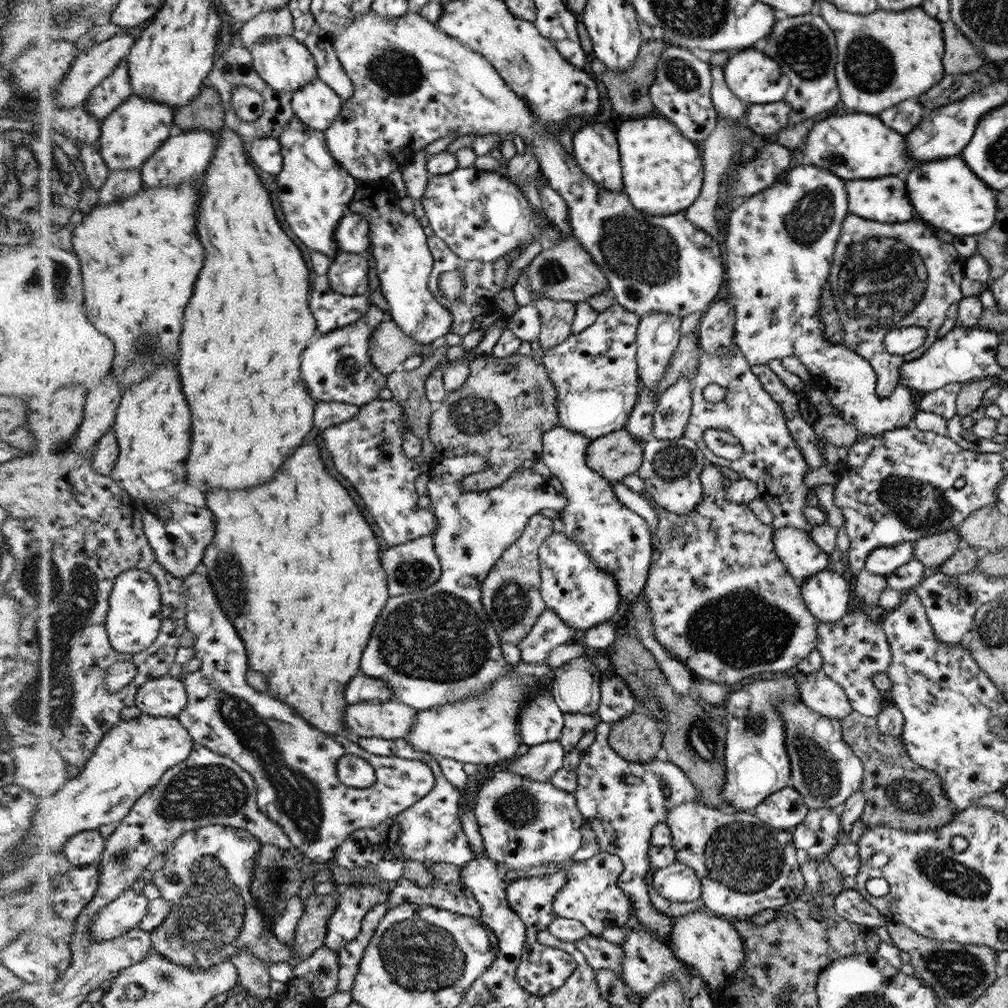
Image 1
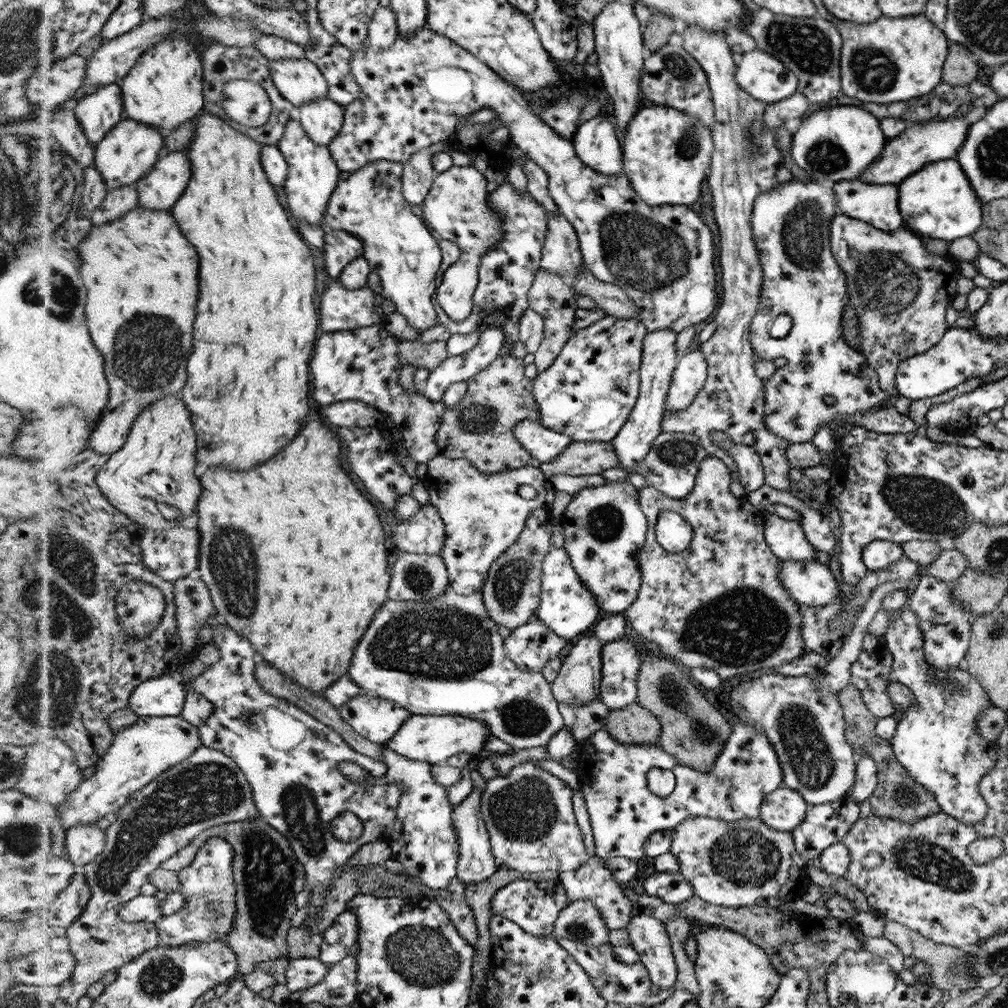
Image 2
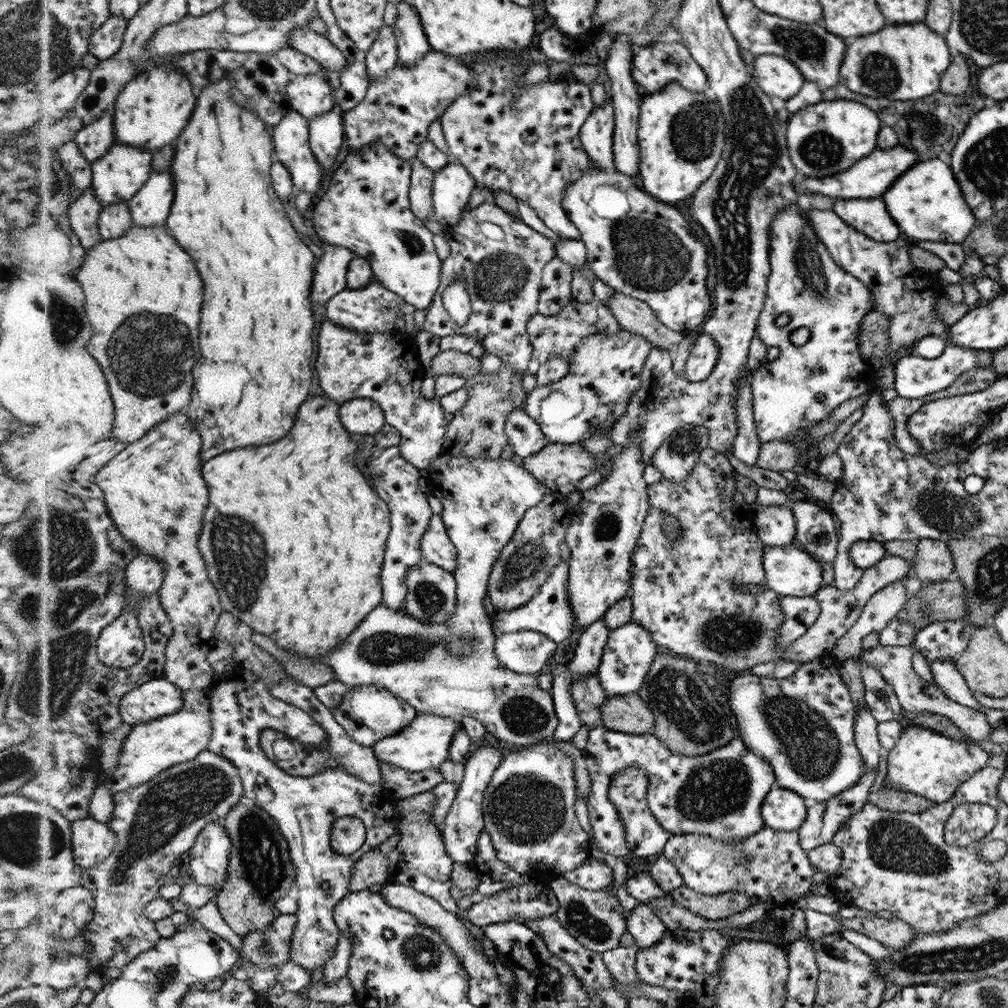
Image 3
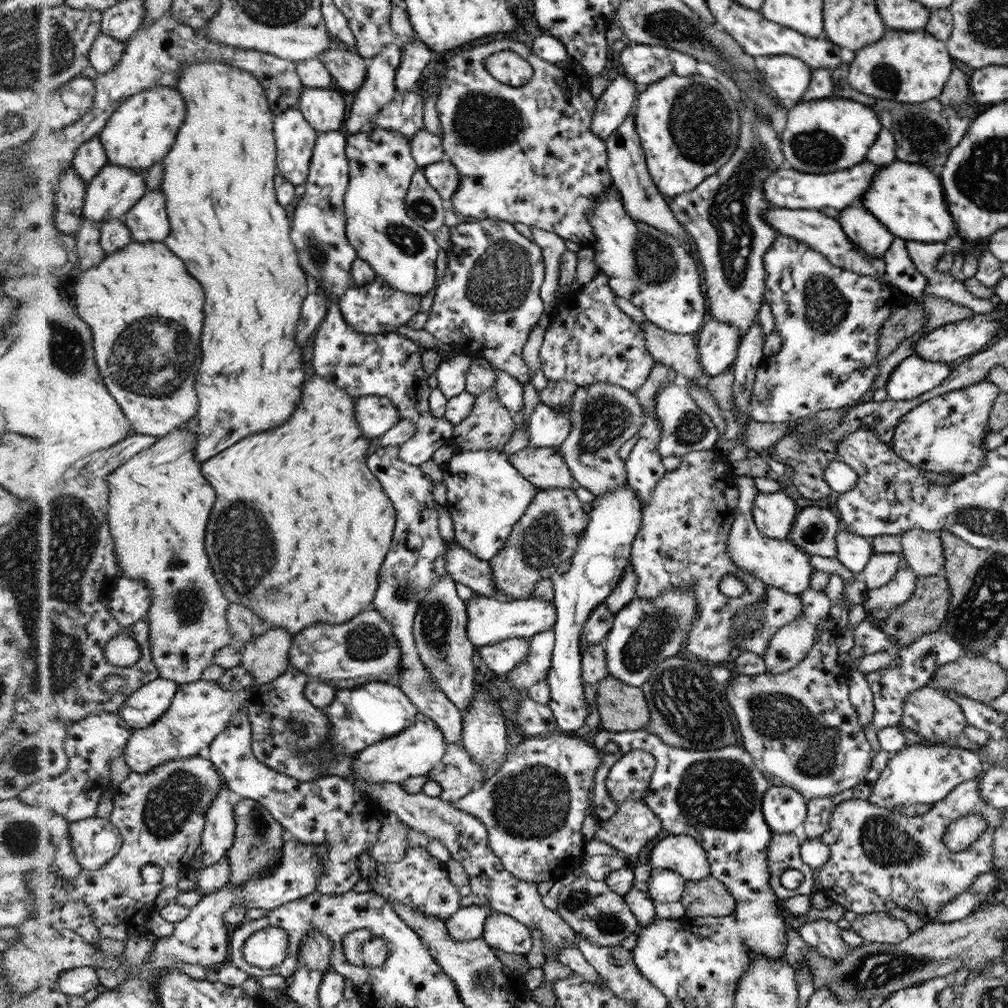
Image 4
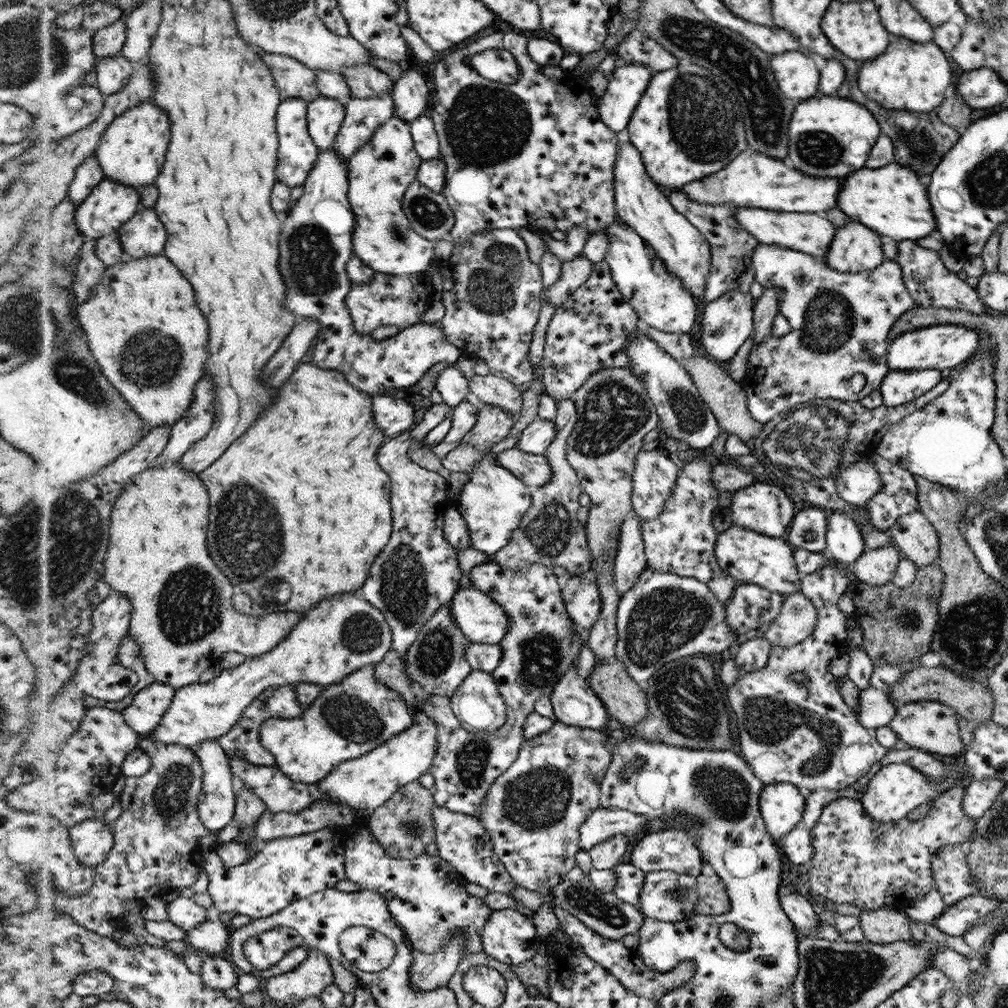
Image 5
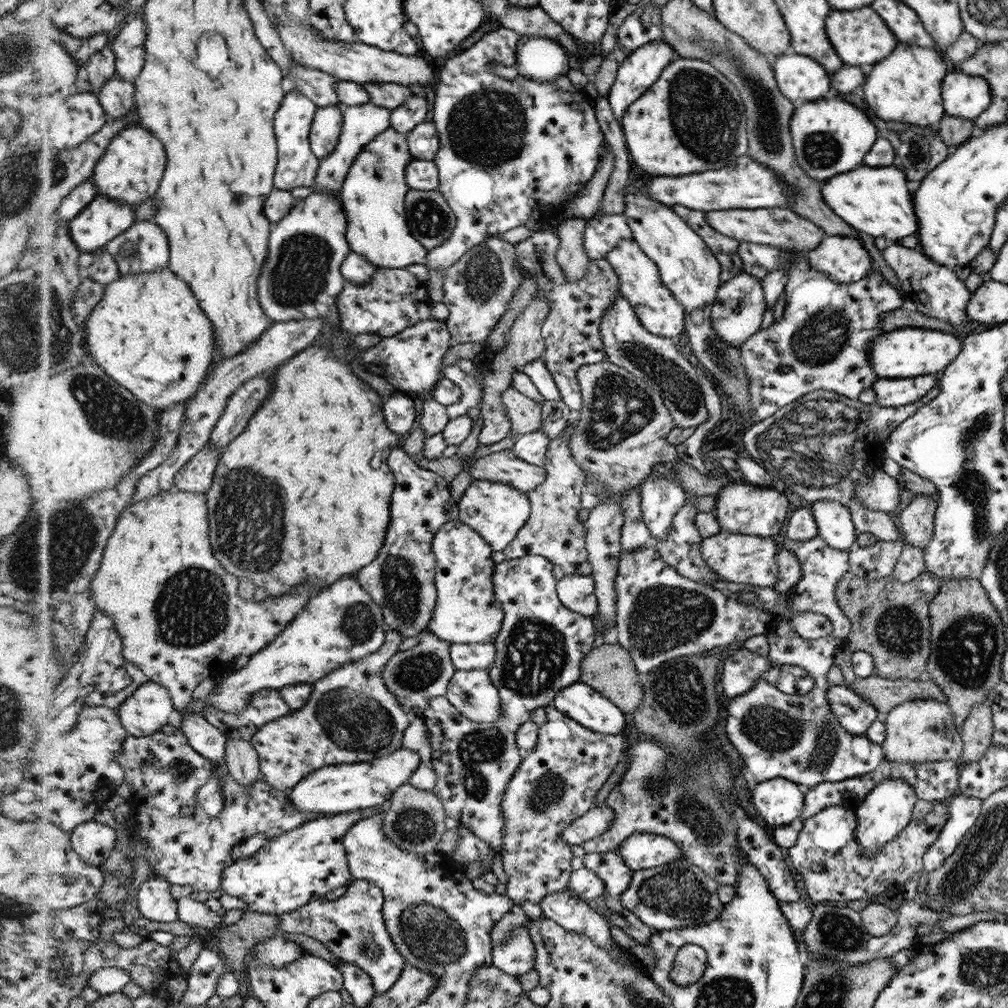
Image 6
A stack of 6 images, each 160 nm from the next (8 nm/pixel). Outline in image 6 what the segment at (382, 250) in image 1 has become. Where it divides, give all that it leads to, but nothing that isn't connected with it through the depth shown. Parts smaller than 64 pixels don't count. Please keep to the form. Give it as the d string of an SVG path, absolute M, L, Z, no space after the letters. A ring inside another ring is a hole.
M388 128L369 142L356 156L340 191L343 210L347 215L347 242L352 251L361 254L366 262L370 262L376 268L403 269L412 264L428 262L427 258L431 250L424 248L412 236L405 213L405 196L410 189L405 177L406 168L412 159L414 159L414 155L411 154L410 147L407 145L406 134L400 134L400 131Z

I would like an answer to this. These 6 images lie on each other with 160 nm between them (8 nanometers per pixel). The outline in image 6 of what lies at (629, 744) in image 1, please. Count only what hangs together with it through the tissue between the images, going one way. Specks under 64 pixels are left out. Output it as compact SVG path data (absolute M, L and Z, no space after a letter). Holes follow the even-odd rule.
M603 644L594 647L582 662L582 677L580 682L587 683L594 690L605 697L608 696L613 703L626 713L634 714L642 704L642 680L635 659L624 647L617 644Z

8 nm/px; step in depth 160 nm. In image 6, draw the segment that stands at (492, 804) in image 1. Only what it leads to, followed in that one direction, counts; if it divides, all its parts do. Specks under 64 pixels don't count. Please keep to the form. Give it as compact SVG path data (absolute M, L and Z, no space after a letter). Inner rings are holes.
M552 704L545 707L546 722L539 726L539 736L536 747L524 756L524 761L516 770L515 777L508 784L503 795L503 814L506 816L506 826L503 831L503 848L497 854L503 862L506 882L506 896L514 901L510 913L506 913L491 930L492 946L503 944L513 932L527 921L527 916L520 907L522 900L530 900L539 904L550 894L562 892L571 884L572 850L570 843L564 842L562 833L584 814L594 807L594 797L606 783L616 765L622 761L626 737L624 734L600 734L589 727L568 718Z

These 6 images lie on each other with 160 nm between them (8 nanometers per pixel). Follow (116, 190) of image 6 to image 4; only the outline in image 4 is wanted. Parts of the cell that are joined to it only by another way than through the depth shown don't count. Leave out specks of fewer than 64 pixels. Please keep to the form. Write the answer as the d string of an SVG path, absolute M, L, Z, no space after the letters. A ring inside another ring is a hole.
M157 86L133 95L115 112L107 128L101 133L110 163L148 172L153 166L165 162L176 144L188 113L187 99L174 86Z

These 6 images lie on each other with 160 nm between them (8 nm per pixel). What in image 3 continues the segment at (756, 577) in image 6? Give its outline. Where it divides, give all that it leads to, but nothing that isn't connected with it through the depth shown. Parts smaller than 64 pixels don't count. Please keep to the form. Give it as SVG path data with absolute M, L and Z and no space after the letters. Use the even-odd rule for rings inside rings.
M767 546L763 566L768 586L782 597L813 597L822 588L820 564L799 546Z

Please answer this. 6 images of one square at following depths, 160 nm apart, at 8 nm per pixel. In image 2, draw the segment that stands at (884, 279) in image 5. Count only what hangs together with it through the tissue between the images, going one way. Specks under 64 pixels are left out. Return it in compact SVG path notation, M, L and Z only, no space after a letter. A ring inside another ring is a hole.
M793 178L792 181L785 182L784 185L777 186L774 190L769 190L761 194L754 201L752 211L752 232L756 248L759 250L760 266L764 267L764 285L759 297L759 311L755 315L755 320L751 322L751 346L755 347L756 356L762 358L762 360L771 360L774 362L774 359L780 358L780 356L788 360L785 367L777 368L774 374L765 380L767 382L767 410L764 421L766 421L766 425L770 427L776 435L779 435L780 438L786 438L796 444L811 442L819 432L819 428L824 425L825 422L834 424L836 417L841 417L842 415L848 416L854 413L872 413L873 411L884 409L891 404L891 395L879 386L878 375L868 366L867 357L860 350L852 349L846 344L846 340L844 340L842 315L844 315L844 309L849 306L850 298L848 298L847 276L843 274L843 270L831 250L831 222L836 214L839 214L838 197L836 197L834 189L832 189L832 184L820 183L820 181L816 179L802 181L802 179L796 178ZM780 314L788 314L788 316L792 317L792 329L790 329L790 332L788 332L788 335L784 338L772 338L772 336L768 336L768 324L770 324L776 316L780 316Z

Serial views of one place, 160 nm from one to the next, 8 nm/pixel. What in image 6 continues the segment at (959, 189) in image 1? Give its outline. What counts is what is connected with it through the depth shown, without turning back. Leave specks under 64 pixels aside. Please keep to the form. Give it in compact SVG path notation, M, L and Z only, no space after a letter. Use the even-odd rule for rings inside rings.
M860 166L860 170L830 178L822 190L824 198L828 198L828 206L836 210L844 222L875 238L885 238L890 244L898 243L904 236L912 236L920 229L918 217L914 216L912 194L906 190L906 176L894 166Z

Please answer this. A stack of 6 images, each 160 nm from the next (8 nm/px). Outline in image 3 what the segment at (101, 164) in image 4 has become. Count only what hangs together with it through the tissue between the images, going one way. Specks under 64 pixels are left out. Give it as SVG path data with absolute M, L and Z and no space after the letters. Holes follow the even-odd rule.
M107 110L96 122L84 127L75 141L90 162L94 163L104 158L117 144L115 113Z

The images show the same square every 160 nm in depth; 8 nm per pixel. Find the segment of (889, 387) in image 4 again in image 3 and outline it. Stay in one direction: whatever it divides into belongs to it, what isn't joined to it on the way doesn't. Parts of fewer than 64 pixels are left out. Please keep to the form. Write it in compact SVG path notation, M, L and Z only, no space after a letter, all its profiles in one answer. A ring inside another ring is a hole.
M943 338L946 347L943 353L934 359L928 359L909 354L895 362L895 385L899 397L906 399L918 399L928 396L933 392L945 390L967 370L990 366L993 359L993 352L986 350L966 349L956 346L956 343Z

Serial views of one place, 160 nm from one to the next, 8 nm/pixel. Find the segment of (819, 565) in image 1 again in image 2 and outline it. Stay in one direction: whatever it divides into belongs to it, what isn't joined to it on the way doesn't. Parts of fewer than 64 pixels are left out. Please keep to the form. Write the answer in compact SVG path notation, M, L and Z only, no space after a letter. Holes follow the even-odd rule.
M768 512L764 516L763 536L768 547L782 560L814 561L822 559L806 537L799 520L787 520Z

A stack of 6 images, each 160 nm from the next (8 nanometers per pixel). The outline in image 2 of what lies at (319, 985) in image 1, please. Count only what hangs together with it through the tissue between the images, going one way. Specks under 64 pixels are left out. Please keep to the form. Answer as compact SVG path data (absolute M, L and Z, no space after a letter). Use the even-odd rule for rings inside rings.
M319 958L289 959L287 987L290 991L297 991L314 986L323 979L329 968Z

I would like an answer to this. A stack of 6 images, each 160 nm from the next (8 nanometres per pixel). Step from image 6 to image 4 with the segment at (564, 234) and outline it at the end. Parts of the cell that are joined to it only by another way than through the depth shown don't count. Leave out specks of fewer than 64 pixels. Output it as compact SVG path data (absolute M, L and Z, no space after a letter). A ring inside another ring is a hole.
M493 388L476 397L470 415L460 424L455 425L454 438L449 441L449 445L456 449L456 453L479 450L502 451L506 442L510 440L515 424L510 417L510 412L498 402L496 395L497 392Z

